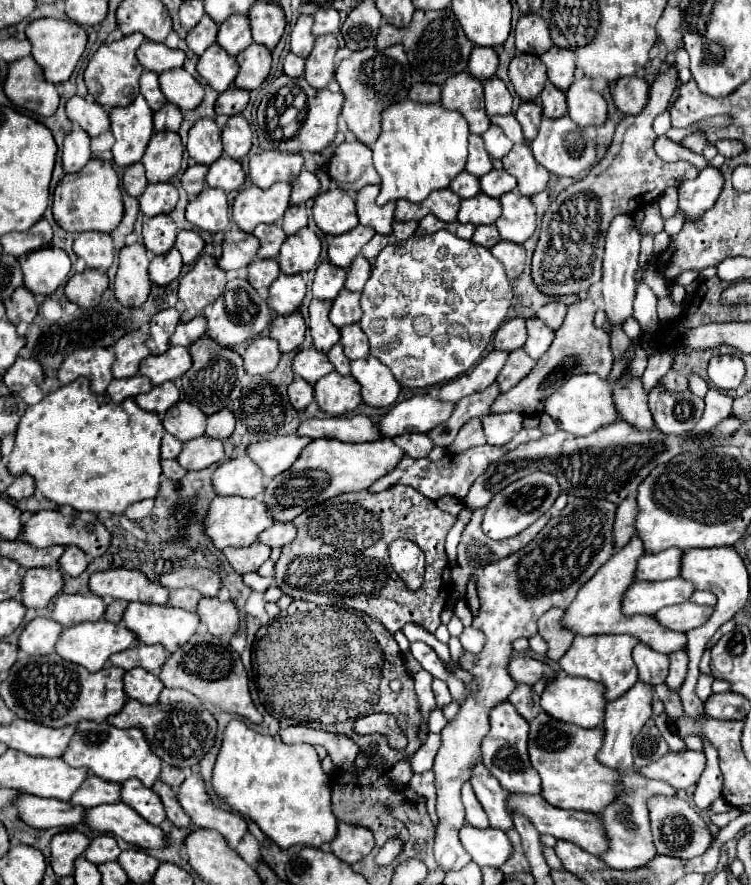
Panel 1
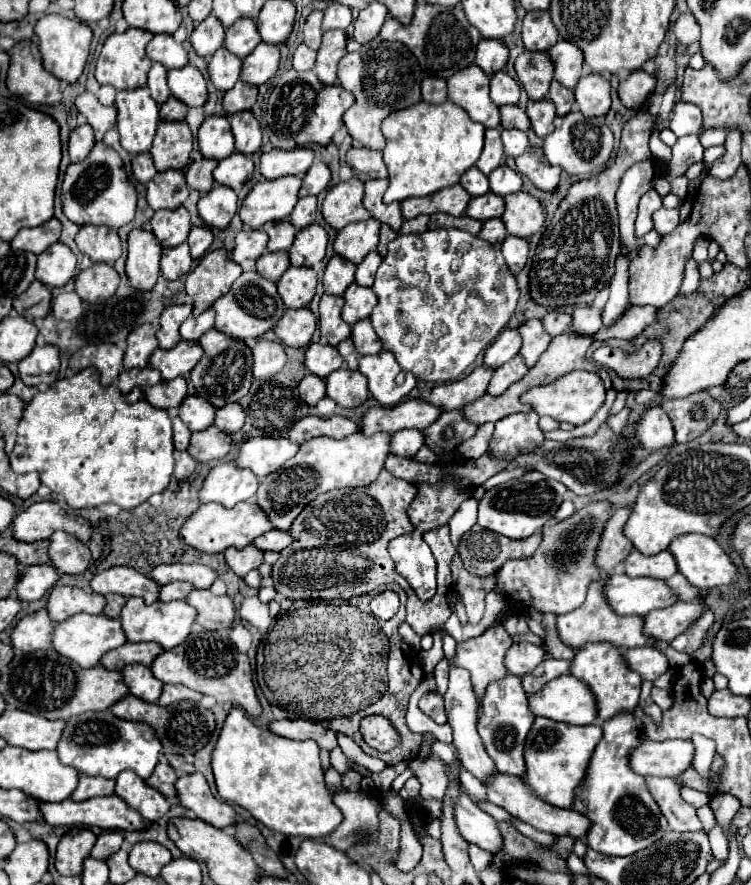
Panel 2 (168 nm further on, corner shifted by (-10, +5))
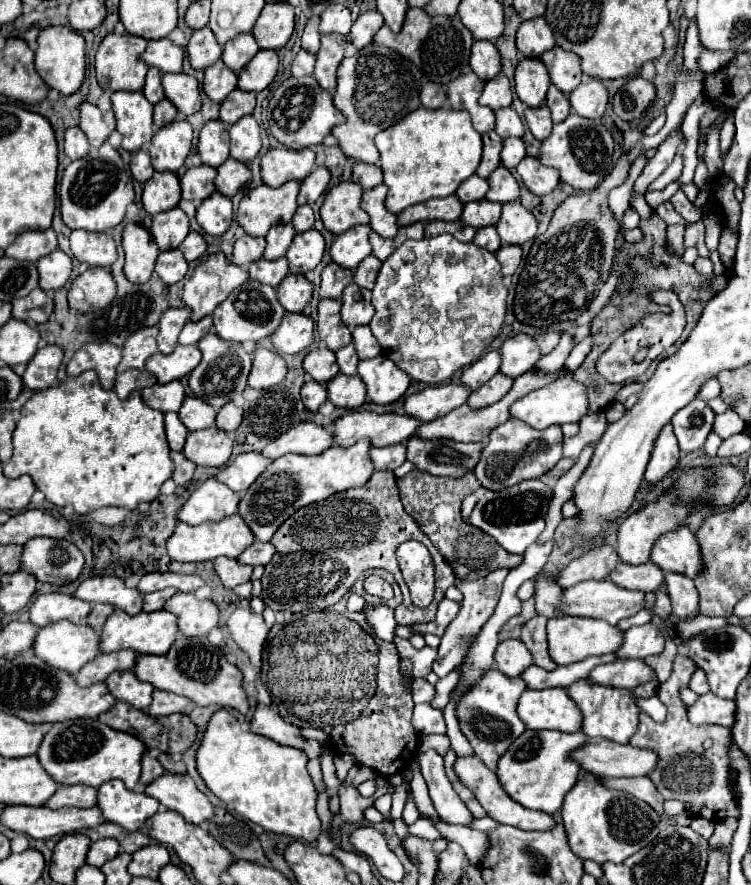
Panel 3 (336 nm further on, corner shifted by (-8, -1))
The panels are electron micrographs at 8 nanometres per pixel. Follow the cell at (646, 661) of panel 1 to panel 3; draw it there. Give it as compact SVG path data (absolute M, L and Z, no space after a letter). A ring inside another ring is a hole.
M615 660L609 664L599 664L589 672L589 682L597 686L625 688L633 690L641 682L653 678L653 670L643 660Z

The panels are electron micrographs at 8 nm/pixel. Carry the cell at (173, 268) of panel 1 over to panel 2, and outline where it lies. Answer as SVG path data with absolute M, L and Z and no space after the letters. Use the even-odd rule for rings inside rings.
M187 242L167 248L161 254L161 276L167 280L175 280L179 276L185 276L191 270L191 254Z

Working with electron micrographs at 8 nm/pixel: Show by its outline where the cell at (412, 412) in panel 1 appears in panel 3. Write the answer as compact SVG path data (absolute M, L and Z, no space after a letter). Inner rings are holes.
M353 410L333 422L333 444L351 446L359 438L367 438L371 446L391 446L405 442L421 422L401 414L375 414L367 410Z

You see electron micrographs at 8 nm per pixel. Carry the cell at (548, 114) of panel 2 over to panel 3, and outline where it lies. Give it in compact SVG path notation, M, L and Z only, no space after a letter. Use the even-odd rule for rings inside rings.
M545 104L539 106L539 108L525 108L523 116L525 116L525 122L527 122L531 134L537 140L545 140L551 134L553 122L551 122L551 112Z

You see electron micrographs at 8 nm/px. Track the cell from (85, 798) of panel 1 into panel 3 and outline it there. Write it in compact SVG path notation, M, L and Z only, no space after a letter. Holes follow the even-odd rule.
M59 786L59 790L43 806L51 810L63 808L63 806L91 808L95 806L95 792L97 790L91 786Z

